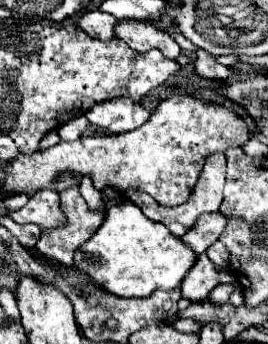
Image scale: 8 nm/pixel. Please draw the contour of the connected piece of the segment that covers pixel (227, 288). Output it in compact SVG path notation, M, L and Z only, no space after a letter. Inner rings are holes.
M227 283L227 285L217 285L213 291L211 291L211 301L217 303L217 305L223 305L229 301L229 295L233 293L235 289L235 283Z

